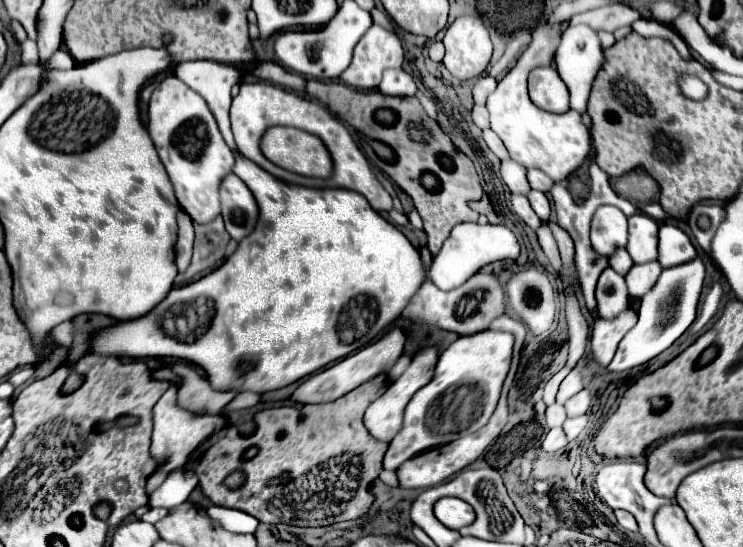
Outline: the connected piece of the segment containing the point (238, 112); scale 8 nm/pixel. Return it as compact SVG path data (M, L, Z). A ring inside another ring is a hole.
M243 83L239 95L233 99L231 105L231 129L235 135L235 143L237 149L243 157L247 157L249 161L257 163L261 169L265 169L267 173L275 175L277 179L283 179L287 183L295 183L295 185L303 185L303 187L315 187L315 189L325 189L325 187L341 187L341 189L349 189L349 191L357 191L361 193L375 211L391 211L393 209L393 201L391 195L385 191L385 187L379 183L371 163L365 159L365 155L359 151L359 147L355 145L355 141L351 141L351 133L347 131L347 127L323 105L309 101L293 91L285 91L281 87L275 87L271 83ZM273 125L287 125L287 127L297 127L303 129L307 133L317 135L327 151L331 153L333 159L333 175L329 179L313 179L313 177L299 177L295 173L289 173L277 165L273 165L271 161L267 161L259 149L259 141L261 135L273 127Z

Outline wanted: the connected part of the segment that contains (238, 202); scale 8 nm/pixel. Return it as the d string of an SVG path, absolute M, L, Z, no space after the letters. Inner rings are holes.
M229 173L220 187L221 215L225 219L227 233L241 241L247 237L259 219L259 209L255 203L255 197L251 195L249 187L235 175Z

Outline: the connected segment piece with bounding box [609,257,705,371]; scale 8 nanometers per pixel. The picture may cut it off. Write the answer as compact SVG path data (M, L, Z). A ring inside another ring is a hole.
M699 257L695 261L689 261L687 265L677 265L677 267L671 267L671 269L663 269L663 273L659 277L659 283L655 283L655 289L651 289L651 293L647 293L647 297L641 299L639 321L621 339L617 353L615 353L613 361L609 363L609 371L633 369L637 365L643 365L643 363L651 361L653 357L663 353L667 347L671 347L687 331L687 327L695 319L703 279L705 279L705 265ZM671 297L675 297L673 303L669 303Z

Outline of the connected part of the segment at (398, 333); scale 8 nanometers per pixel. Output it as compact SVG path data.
M393 327L387 335L383 335L379 341L375 341L373 345L369 345L369 347L363 347L361 351L357 351L357 353L353 353L353 355L349 355L349 357L345 357L345 359L341 359L339 363L335 363L333 367L329 367L329 369L323 369L323 371L319 371L319 373L313 373L311 377L307 377L305 379L305 383L301 383L299 387L297 387L297 391L293 393L293 401L299 401L299 403L329 403L329 401L335 401L335 399L339 399L339 397L343 397L345 393L349 393L349 391L353 391L355 387L359 387L361 383L365 383L365 381L369 381L369 379L373 379L375 375L379 375L379 373L389 373L389 369L397 363L397 359L401 357L401 353L403 353L403 347L405 347L405 333L403 333L403 329L399 329L399 327Z

